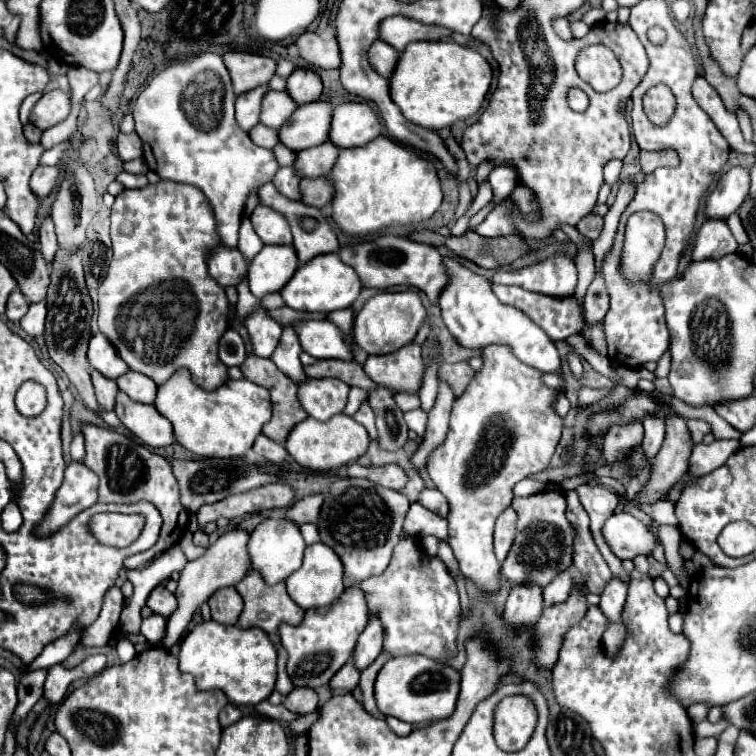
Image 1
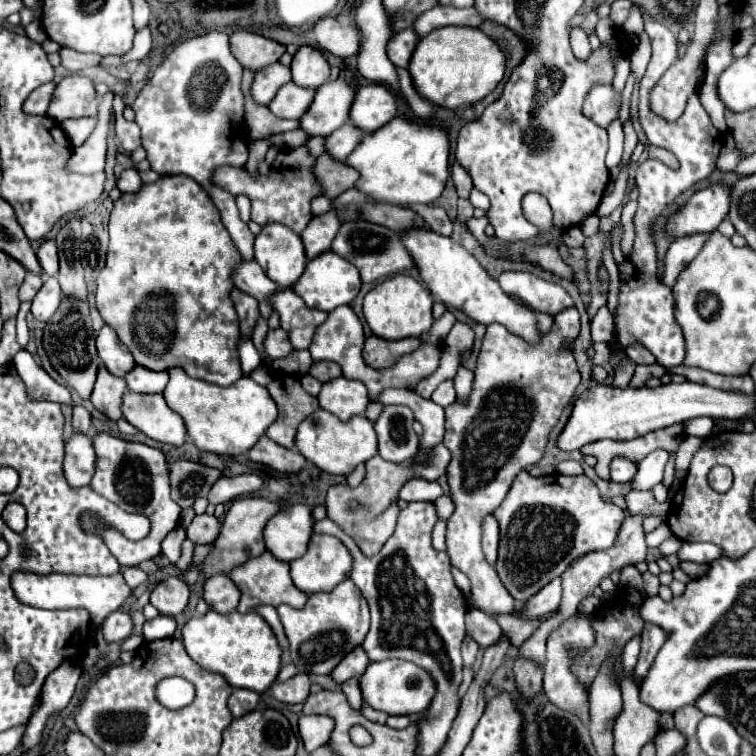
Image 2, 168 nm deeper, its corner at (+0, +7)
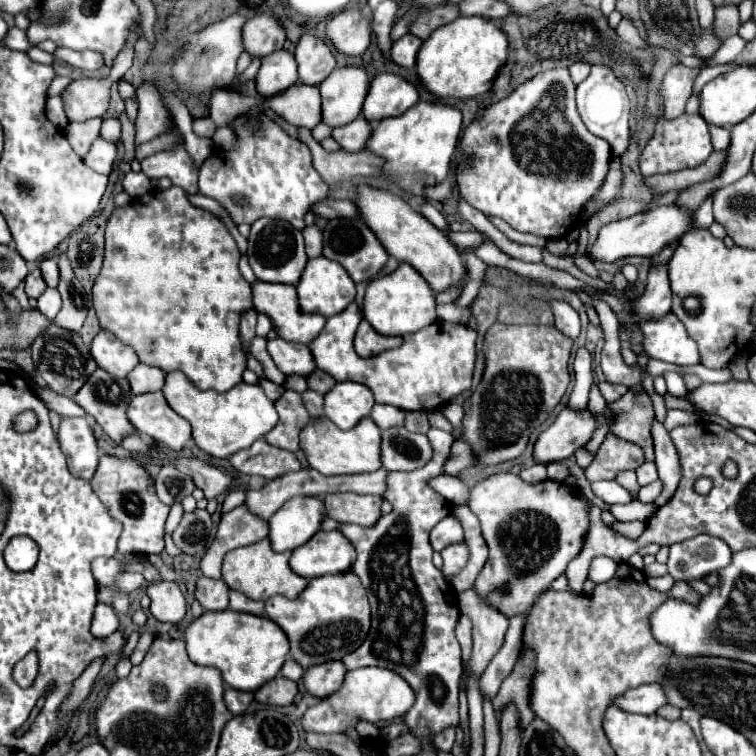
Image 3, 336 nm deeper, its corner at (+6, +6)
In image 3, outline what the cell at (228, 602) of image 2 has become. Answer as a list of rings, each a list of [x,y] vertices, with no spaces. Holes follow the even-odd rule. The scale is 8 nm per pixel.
[[[199,578],[195,588],[195,598],[203,610],[225,610],[229,606],[229,586],[223,580]]]

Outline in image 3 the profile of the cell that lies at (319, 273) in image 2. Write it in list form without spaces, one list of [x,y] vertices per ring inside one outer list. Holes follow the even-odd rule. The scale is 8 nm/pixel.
[[[319,256],[307,262],[297,294],[303,310],[329,318],[355,300],[355,282],[339,262]]]

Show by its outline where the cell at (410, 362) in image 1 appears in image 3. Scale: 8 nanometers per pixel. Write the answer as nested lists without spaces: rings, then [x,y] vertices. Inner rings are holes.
[[[363,320],[359,324],[359,330],[357,330],[357,336],[355,336],[355,352],[361,356],[361,358],[371,358],[375,354],[381,354],[385,350],[391,350],[391,348],[399,348],[403,344],[403,338],[387,338],[387,336],[381,336],[377,334],[367,320]]]

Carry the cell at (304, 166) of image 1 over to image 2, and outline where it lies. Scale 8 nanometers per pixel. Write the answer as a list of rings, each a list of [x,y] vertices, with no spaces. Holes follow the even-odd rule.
[[[347,121],[341,129],[337,129],[333,135],[327,137],[327,153],[331,157],[337,157],[339,161],[345,161],[349,153],[359,145],[363,131],[355,127],[351,121]]]

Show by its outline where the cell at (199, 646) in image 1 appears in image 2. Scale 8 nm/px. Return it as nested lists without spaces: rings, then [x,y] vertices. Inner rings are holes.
[[[207,611],[205,615],[193,617],[183,627],[183,643],[195,663],[221,673],[233,689],[253,689],[255,693],[265,693],[275,683],[281,669],[283,651],[279,641],[267,621],[255,611],[233,611],[227,615]]]

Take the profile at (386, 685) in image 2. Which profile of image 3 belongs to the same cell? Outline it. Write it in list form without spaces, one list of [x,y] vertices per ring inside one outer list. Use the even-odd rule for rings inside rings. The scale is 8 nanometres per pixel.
[[[357,668],[345,674],[343,686],[331,694],[329,698],[321,700],[317,706],[311,706],[303,718],[303,730],[315,732],[315,734],[335,734],[349,726],[355,726],[359,718],[369,722],[381,722],[381,720],[393,720],[401,714],[405,714],[411,708],[411,702],[415,700],[415,692],[399,674],[393,670],[383,668]]]

